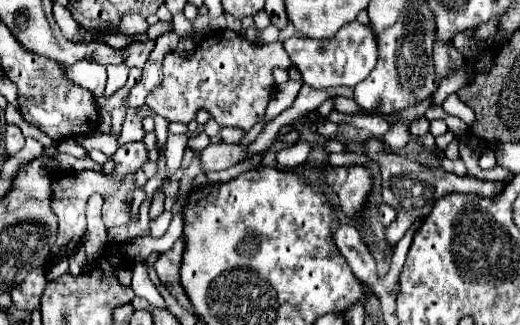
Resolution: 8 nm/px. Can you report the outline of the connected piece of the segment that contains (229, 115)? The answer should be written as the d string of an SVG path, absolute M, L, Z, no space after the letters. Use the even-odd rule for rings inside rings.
M230 29L214 31L214 35L206 35L198 43L198 49L188 59L174 53L164 57L164 79L148 95L148 107L168 121L180 123L192 121L200 109L206 109L220 127L240 127L250 131L254 123L264 117L272 97L272 69L288 69L290 65L292 61L282 49L282 41L256 45Z

